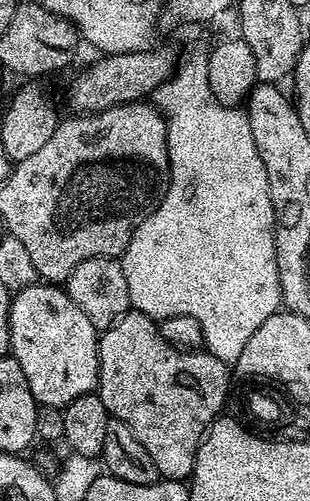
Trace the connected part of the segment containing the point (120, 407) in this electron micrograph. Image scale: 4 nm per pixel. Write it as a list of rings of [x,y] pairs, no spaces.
[[[129,309],[99,335],[98,393],[109,415],[126,424],[146,448],[161,479],[188,480],[208,427],[221,417],[228,398],[229,363],[207,352],[179,350],[162,340],[159,325],[141,310]]]

